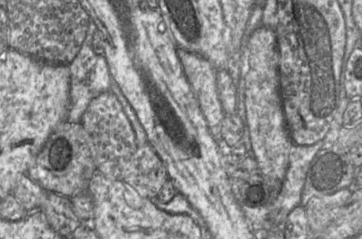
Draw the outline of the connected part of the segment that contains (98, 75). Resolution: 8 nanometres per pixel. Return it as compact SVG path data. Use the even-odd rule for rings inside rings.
M87 33L78 54L68 65L71 74L71 81L70 105L67 120L70 122L80 123L81 117L91 100L103 92L110 91L111 88L112 77L106 58L104 55L98 55L93 51L92 38L93 35L88 35Z

